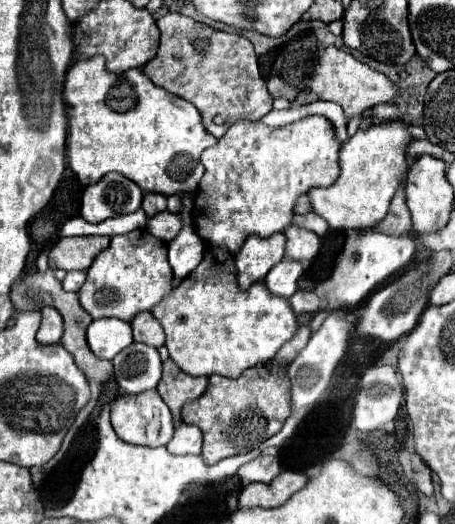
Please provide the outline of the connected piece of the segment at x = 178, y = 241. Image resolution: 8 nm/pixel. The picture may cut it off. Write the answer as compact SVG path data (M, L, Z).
M184 195L182 199L182 221L184 229L168 243L168 261L174 271L174 279L184 279L190 275L190 271L202 261L204 255L204 243L198 237L198 233L190 227L190 211L192 211L192 199Z

